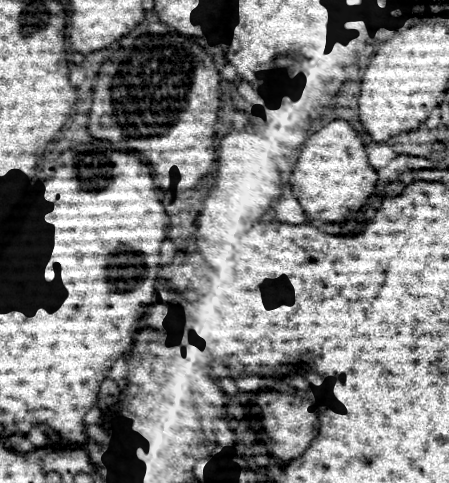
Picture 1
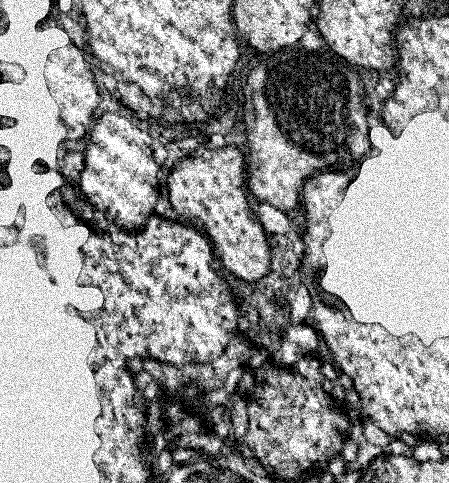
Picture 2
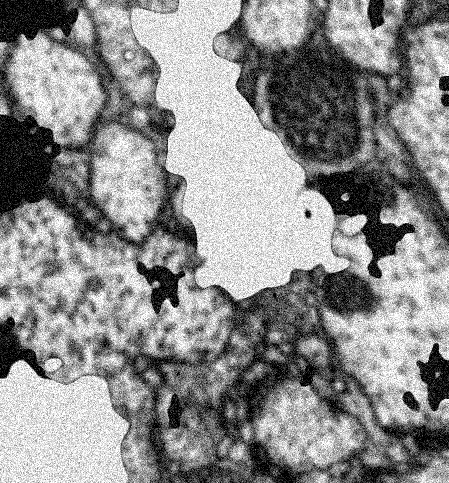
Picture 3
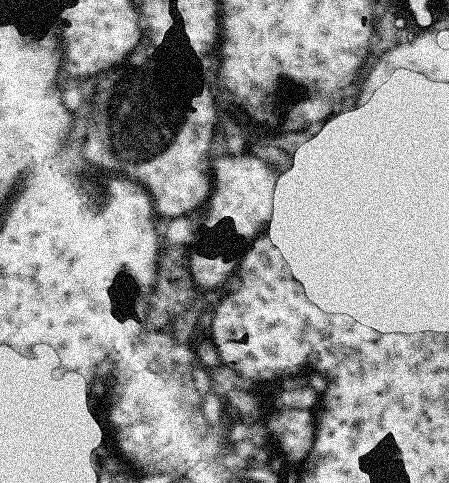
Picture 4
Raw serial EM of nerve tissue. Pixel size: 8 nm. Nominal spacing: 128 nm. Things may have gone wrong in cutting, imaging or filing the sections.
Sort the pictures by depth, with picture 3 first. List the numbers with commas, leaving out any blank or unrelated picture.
3, 2, 4, 1

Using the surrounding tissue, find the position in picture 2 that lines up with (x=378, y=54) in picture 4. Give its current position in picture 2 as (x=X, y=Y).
(x=75, y=43)

